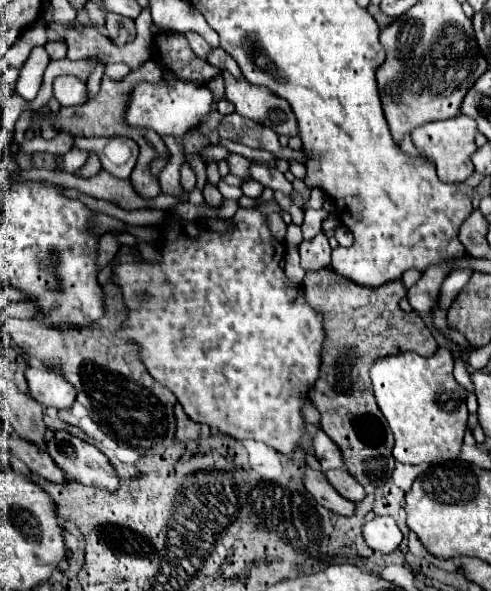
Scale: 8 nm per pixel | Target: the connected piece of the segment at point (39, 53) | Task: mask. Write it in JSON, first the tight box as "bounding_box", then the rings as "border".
{"bounding_box":[16,47,50,97],"border":[[[34,47],[30,51],[30,57],[20,69],[20,79],[16,83],[16,91],[20,97],[36,97],[40,85],[42,85],[42,75],[46,71],[46,65],[50,63],[50,57],[44,47]]]}

